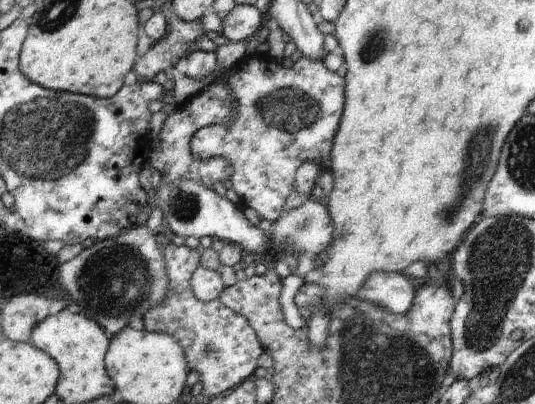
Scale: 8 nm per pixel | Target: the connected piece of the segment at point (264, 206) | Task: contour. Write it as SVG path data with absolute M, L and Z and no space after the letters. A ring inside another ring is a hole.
M269 52L254 53L250 58L241 58L224 76L231 88L231 94L235 96L235 110L239 112L239 118L229 126L216 124L202 128L191 139L190 155L199 160L227 158L233 166L234 173L230 180L240 202L245 207L253 208L261 219L277 222L288 203L289 192L294 189L299 168L305 162L313 161L317 166L326 169L332 159L335 137L345 110L347 80L344 68L337 55L322 60L301 56L290 68L273 60Z

